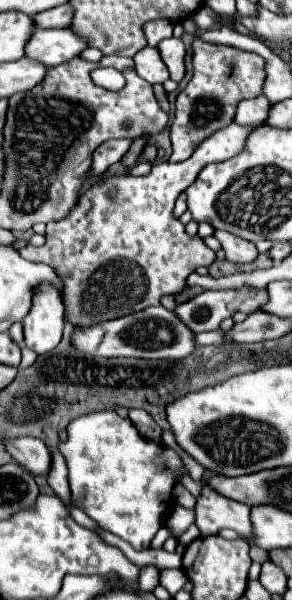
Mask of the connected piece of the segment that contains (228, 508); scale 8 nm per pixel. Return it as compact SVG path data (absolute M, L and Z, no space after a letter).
M203 486L203 494L195 504L195 514L201 536L211 536L223 528L231 528L245 542L253 544L255 536L251 524L251 508L247 504L219 496L209 486Z

